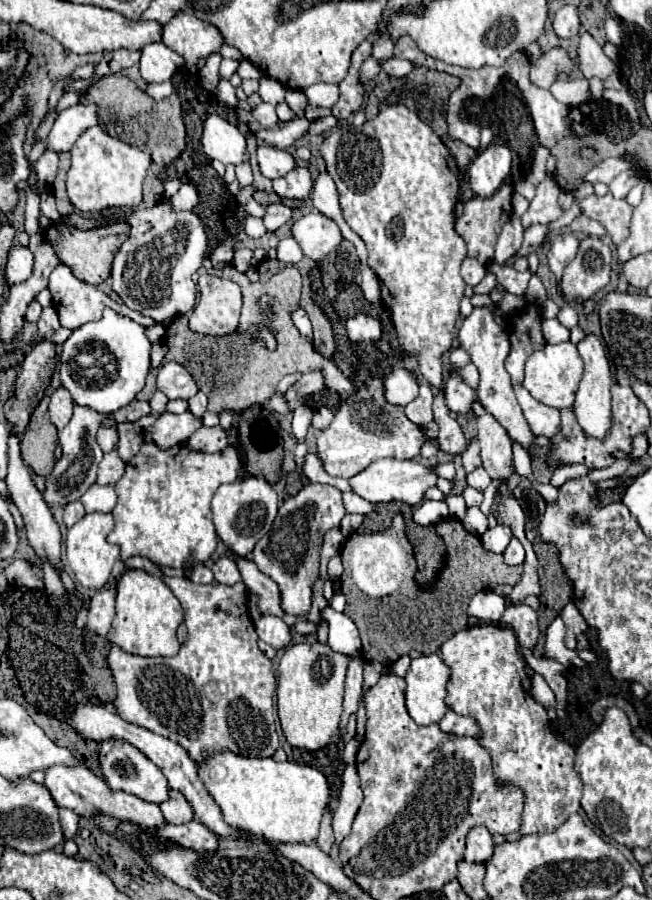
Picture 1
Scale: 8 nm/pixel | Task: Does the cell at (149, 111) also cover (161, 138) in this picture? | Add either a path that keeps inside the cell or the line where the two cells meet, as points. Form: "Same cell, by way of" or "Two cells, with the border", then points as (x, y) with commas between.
Same cell, by way of (158, 124)

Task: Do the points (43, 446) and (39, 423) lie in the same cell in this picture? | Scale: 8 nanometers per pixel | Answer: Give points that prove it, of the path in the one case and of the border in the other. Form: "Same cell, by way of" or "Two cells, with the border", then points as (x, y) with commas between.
Same cell, by way of (43, 434)

